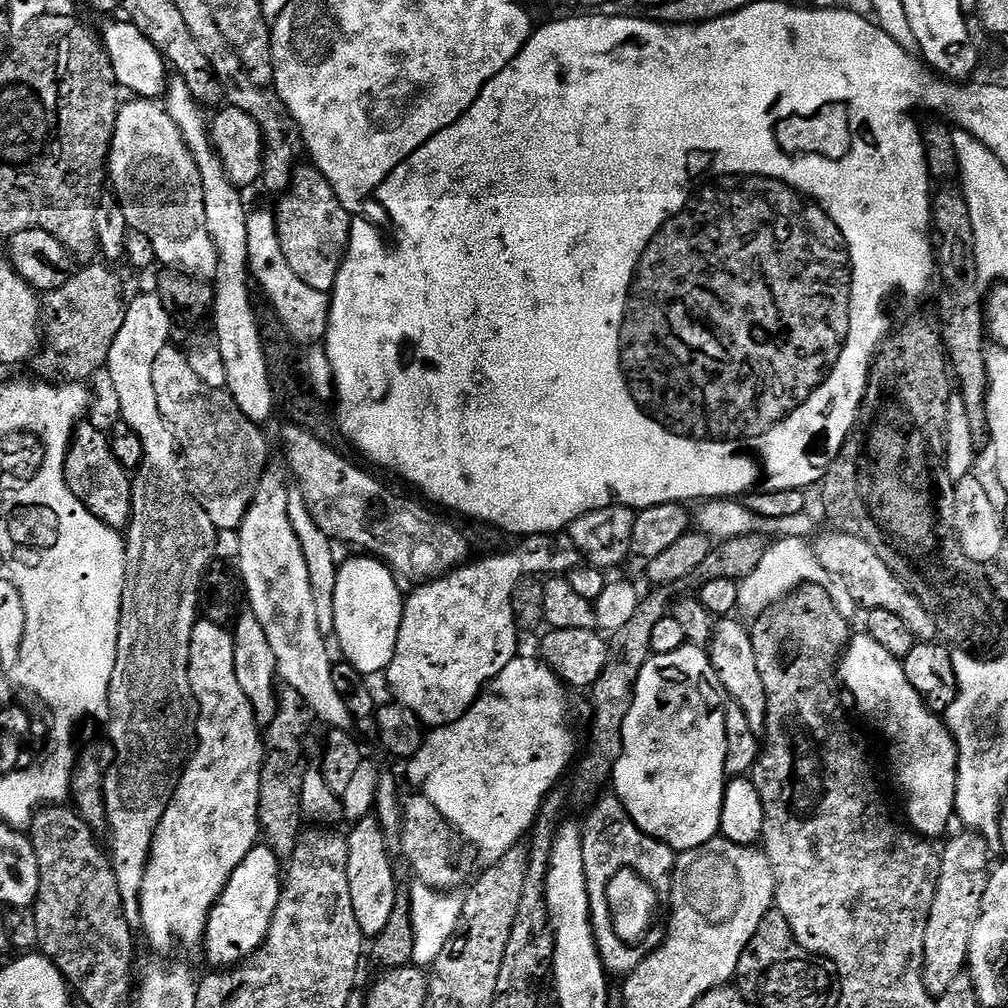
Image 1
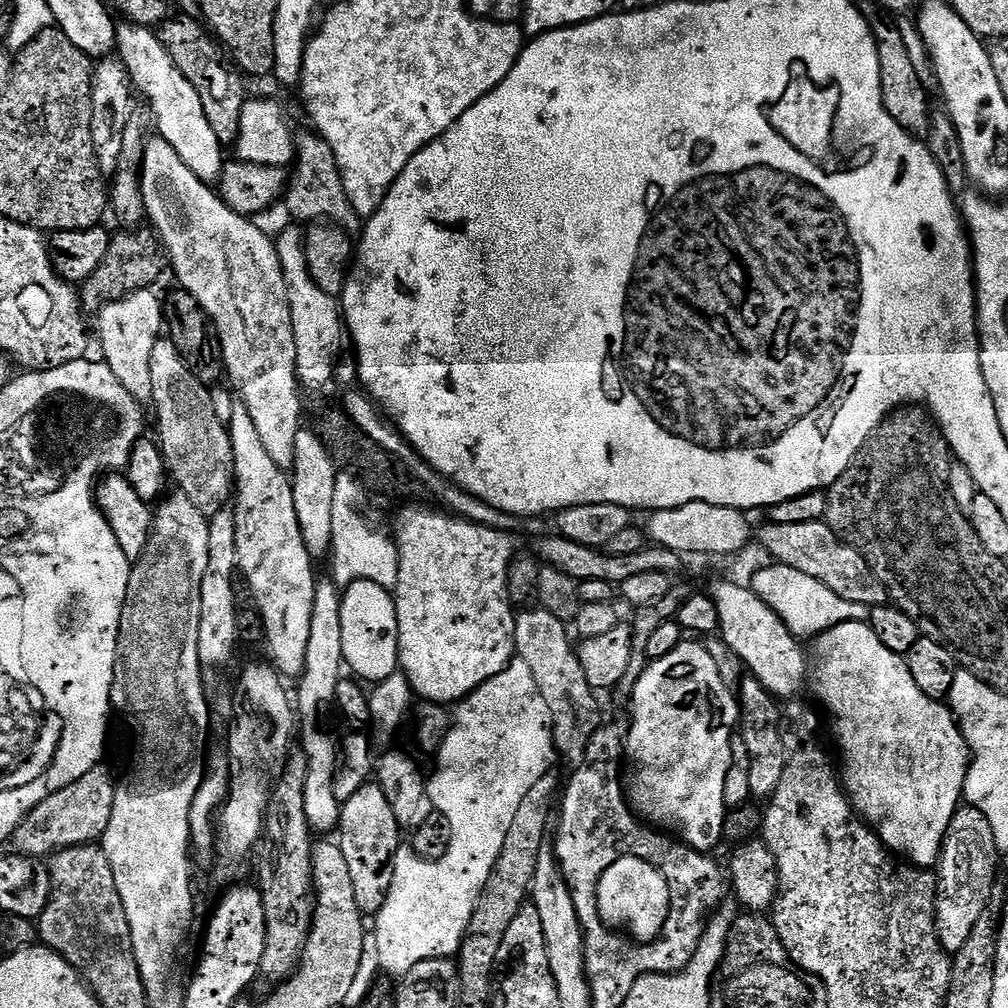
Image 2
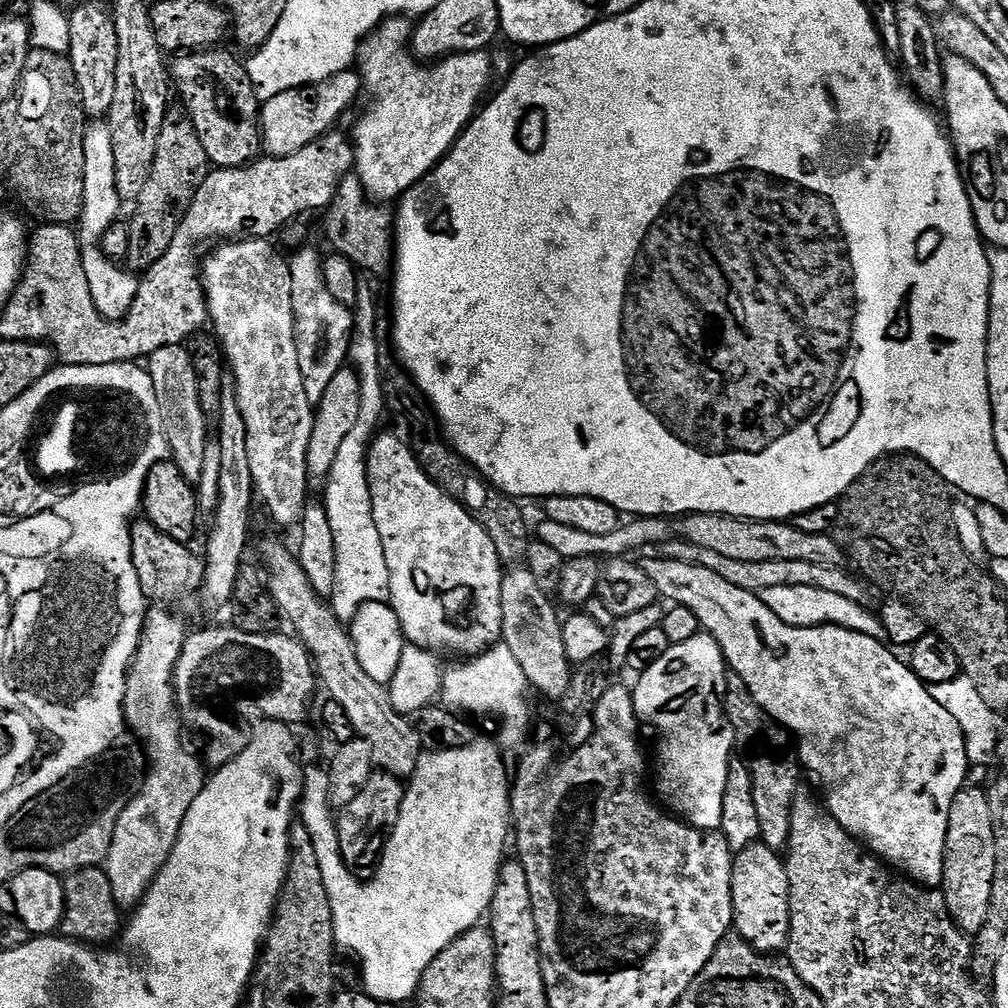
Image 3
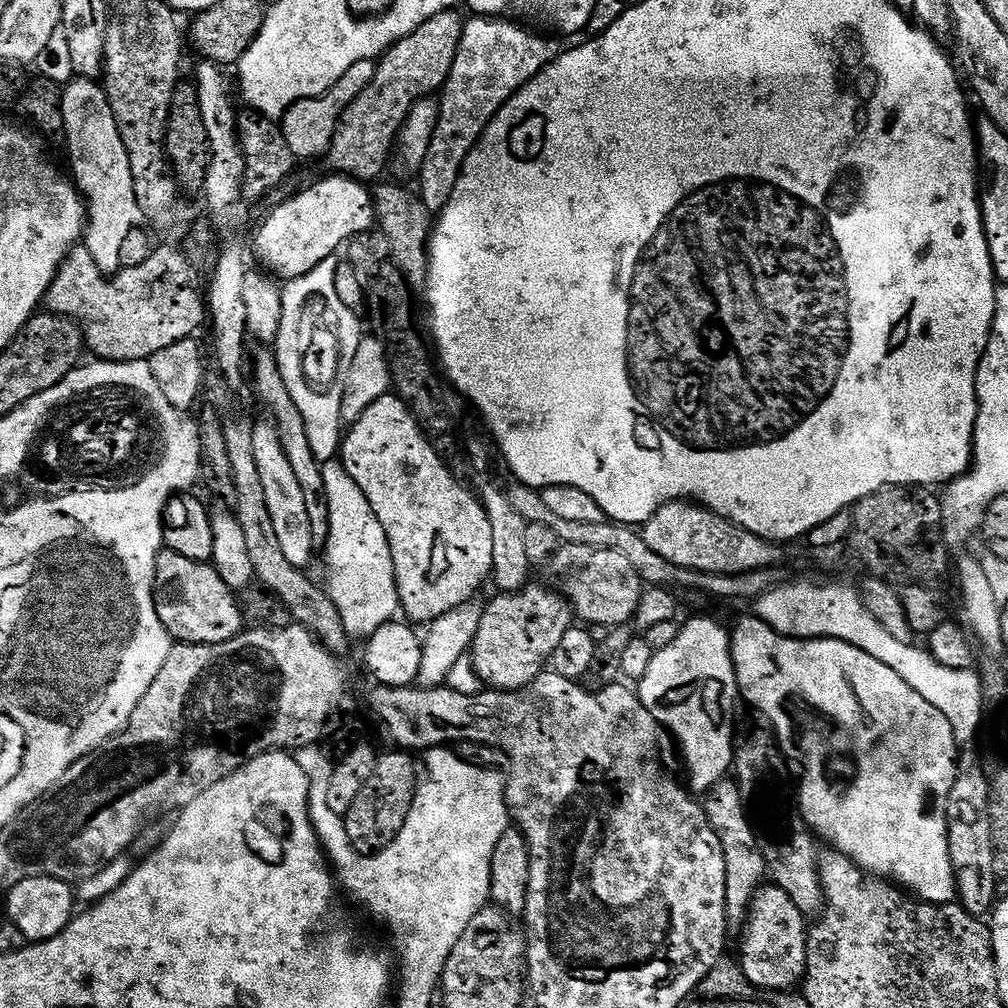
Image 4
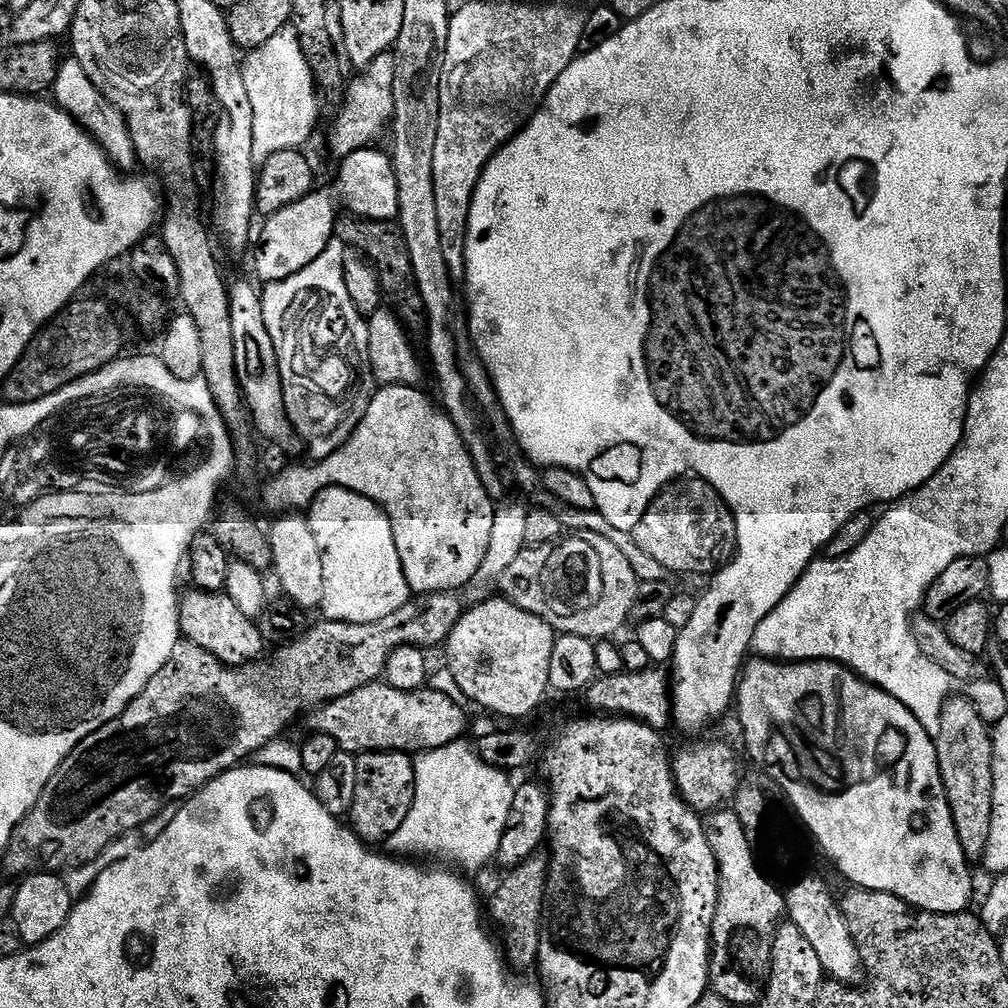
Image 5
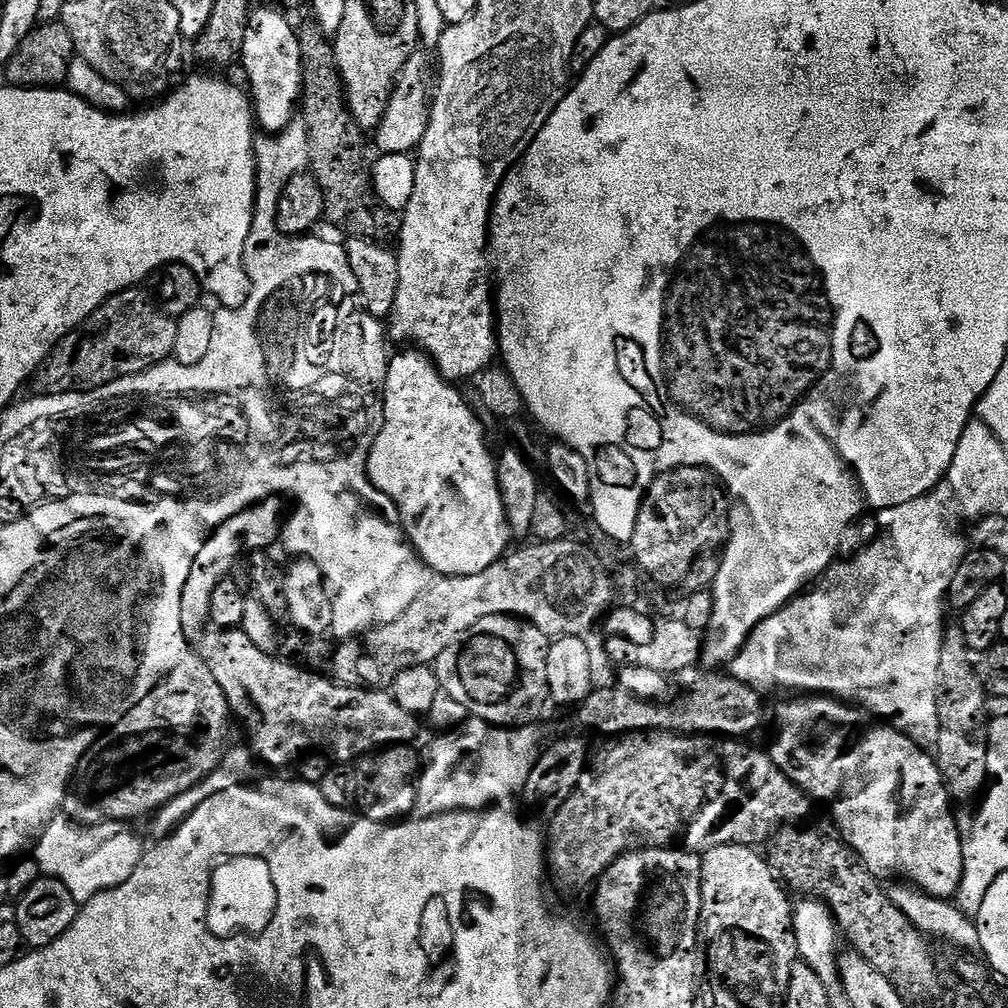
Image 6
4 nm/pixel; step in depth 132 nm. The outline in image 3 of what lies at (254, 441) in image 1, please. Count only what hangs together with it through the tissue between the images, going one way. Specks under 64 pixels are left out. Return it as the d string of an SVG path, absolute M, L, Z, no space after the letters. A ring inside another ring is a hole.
M178 344L160 348L153 356L147 357L146 367L154 382L154 394L158 394L158 406L162 410L170 459L178 466L178 470L182 470L184 477L196 486L202 478L202 466L205 465L206 446L210 439L210 420L204 415L198 402L198 386L191 351Z

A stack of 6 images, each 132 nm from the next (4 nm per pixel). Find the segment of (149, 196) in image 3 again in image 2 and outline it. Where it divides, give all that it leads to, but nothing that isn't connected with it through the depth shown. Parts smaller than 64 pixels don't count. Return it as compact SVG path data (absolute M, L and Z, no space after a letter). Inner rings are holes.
M120 230L118 232L112 236L110 250L106 250L106 258L102 258L102 266L98 266L98 270L94 270L94 274L90 274L90 278L84 281L79 289L78 295L85 313L99 313L100 309L112 300L121 300L143 288L152 288L155 280L163 274L164 268L166 272L164 245L161 244L160 238L155 232L151 230Z

